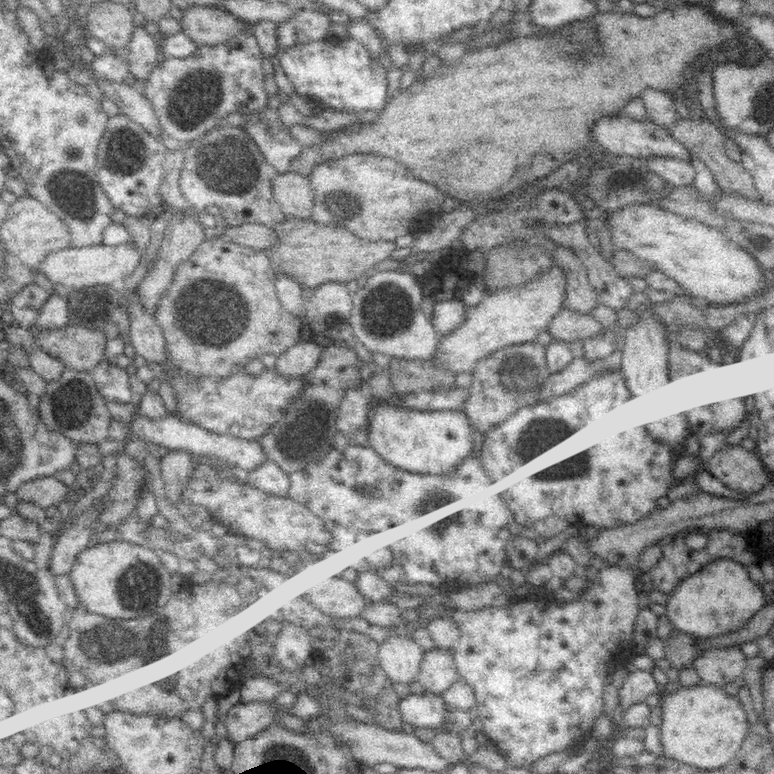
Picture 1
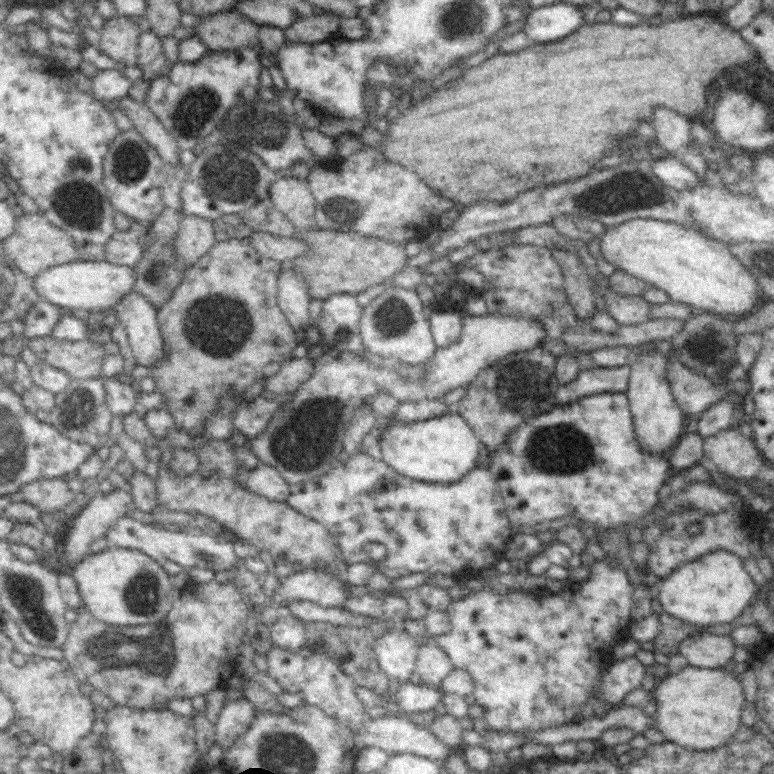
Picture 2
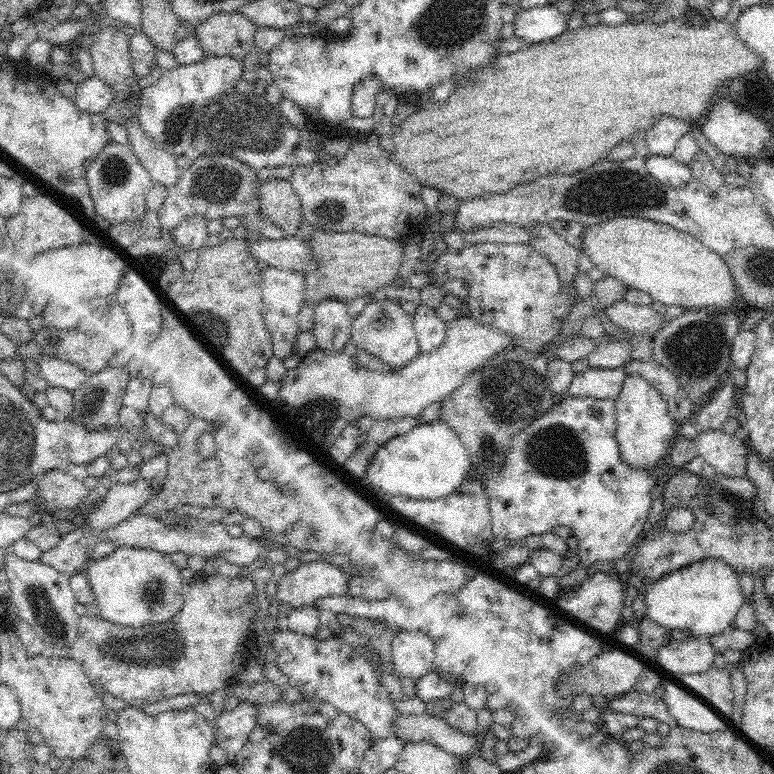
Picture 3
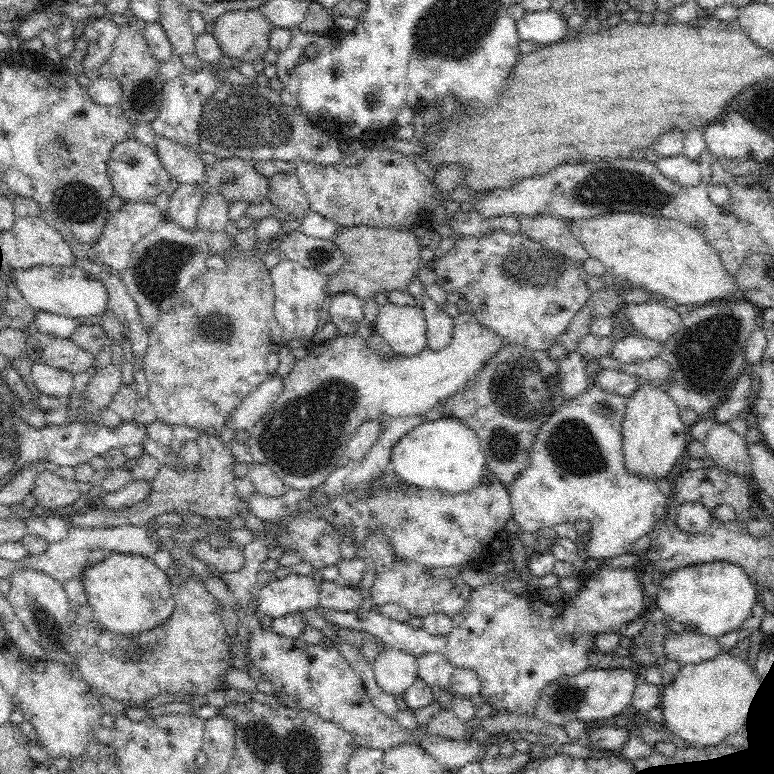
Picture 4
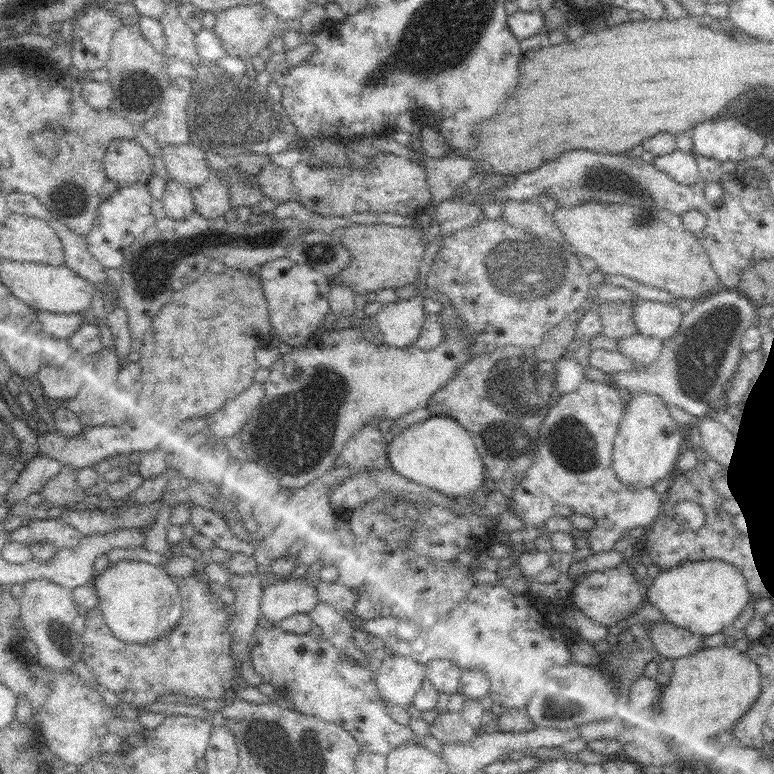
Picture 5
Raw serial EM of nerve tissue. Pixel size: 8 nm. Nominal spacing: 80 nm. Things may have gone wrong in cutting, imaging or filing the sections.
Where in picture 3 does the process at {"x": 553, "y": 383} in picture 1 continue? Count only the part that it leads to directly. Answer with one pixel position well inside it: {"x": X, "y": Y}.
{"x": 594, "y": 383}

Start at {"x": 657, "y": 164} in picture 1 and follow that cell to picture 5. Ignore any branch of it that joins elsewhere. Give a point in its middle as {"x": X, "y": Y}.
{"x": 682, "y": 167}

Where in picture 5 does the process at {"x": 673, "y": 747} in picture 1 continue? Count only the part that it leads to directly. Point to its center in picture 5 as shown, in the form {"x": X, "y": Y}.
{"x": 709, "y": 693}

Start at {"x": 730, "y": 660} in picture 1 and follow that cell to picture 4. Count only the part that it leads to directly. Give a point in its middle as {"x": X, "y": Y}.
{"x": 687, "y": 648}

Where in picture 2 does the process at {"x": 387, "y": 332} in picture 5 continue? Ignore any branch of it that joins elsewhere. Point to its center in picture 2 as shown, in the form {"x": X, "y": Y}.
{"x": 394, "y": 326}

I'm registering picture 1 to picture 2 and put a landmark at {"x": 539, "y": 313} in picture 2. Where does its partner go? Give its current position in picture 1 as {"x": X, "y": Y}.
{"x": 533, "y": 299}

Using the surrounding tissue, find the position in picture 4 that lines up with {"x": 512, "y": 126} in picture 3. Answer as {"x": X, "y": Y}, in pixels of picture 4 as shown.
{"x": 521, "y": 125}

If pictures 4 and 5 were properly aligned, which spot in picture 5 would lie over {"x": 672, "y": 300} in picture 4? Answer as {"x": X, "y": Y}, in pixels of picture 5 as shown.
{"x": 666, "y": 297}

